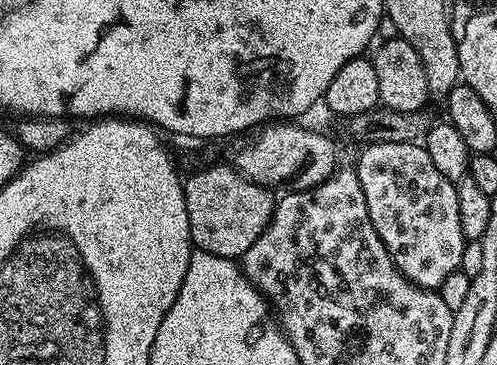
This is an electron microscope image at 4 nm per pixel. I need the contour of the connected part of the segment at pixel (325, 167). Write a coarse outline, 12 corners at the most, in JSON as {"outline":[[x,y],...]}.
{"outline":[[292,120],[259,127],[235,169],[260,186],[312,190],[335,144]]}

